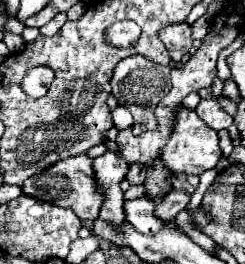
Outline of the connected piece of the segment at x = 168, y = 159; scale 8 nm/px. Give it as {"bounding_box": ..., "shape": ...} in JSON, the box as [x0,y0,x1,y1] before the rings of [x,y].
{"bounding_box":[160,105,220,175],"shape":[[[178,105],[176,119],[172,123],[172,135],[170,141],[164,145],[160,161],[164,167],[172,173],[186,173],[186,175],[202,175],[206,169],[216,167],[220,161],[220,147],[218,147],[218,133],[208,129],[206,123],[196,115],[194,109],[186,109],[184,105]]]}

